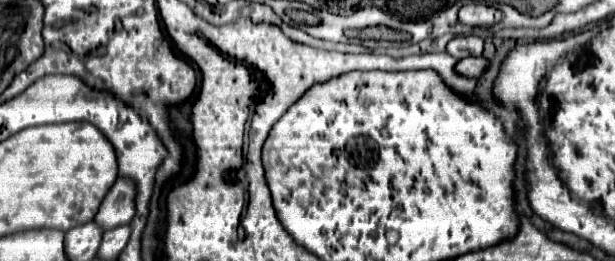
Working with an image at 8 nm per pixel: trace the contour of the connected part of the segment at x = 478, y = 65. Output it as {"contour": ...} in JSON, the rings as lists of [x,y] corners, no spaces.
{"contour":[[[483,56],[467,58],[467,60],[461,60],[457,64],[457,70],[465,72],[465,76],[469,76],[469,78],[479,78],[487,68],[489,68],[489,60],[483,58]]]}

